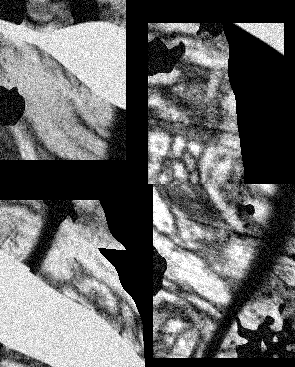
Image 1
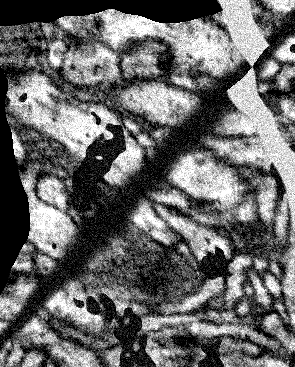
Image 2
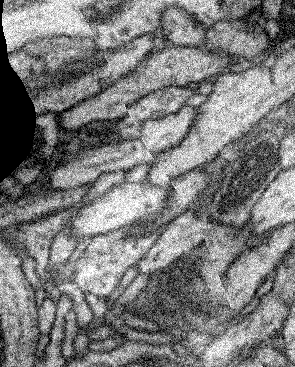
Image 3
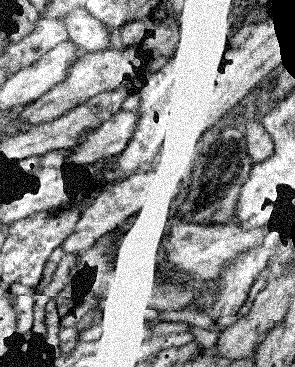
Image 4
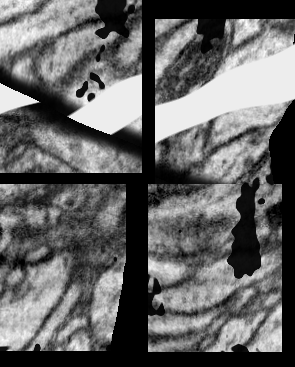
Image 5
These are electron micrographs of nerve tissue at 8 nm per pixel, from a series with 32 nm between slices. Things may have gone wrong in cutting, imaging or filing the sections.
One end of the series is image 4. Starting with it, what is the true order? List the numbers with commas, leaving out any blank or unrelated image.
4, 3, 2, 1, 5

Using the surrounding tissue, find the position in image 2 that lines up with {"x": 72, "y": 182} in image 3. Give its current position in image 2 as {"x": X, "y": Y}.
{"x": 228, "y": 131}

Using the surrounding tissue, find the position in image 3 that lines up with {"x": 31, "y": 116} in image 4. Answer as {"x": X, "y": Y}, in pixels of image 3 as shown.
{"x": 128, "y": 128}

